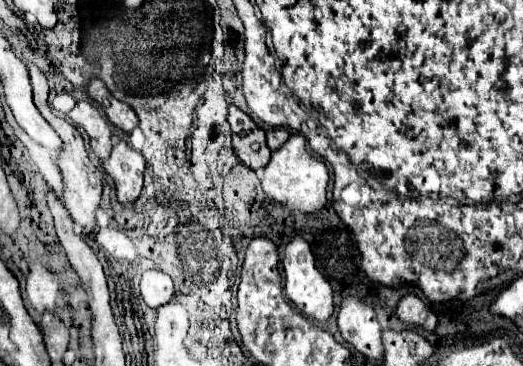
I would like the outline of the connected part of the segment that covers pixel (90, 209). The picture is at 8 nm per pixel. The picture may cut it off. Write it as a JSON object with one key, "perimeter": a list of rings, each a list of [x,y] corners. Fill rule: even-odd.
{"perimeter":[[[25,61],[27,67],[29,67],[29,75],[31,75],[31,83],[33,83],[33,99],[35,99],[35,105],[39,109],[39,113],[45,117],[45,121],[53,127],[53,131],[61,137],[63,141],[63,147],[59,151],[59,157],[57,157],[57,167],[59,167],[59,173],[61,173],[61,179],[63,179],[63,195],[65,195],[65,205],[69,207],[69,213],[73,215],[73,219],[85,227],[87,231],[91,231],[95,227],[95,209],[99,207],[99,201],[101,201],[101,185],[103,185],[103,175],[101,171],[91,163],[91,159],[87,157],[87,149],[85,149],[85,143],[83,143],[83,137],[79,135],[79,131],[67,123],[65,119],[57,117],[49,107],[47,107],[47,91],[49,91],[49,85],[47,85],[47,79],[45,75],[29,61]]]}

